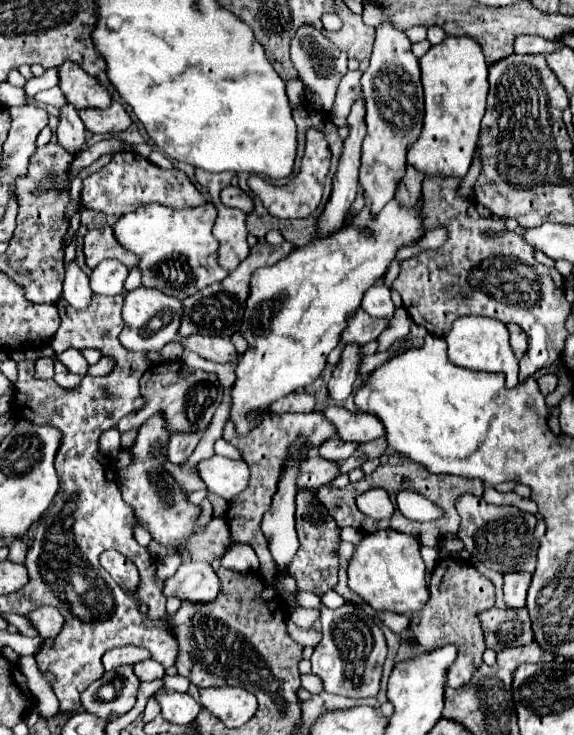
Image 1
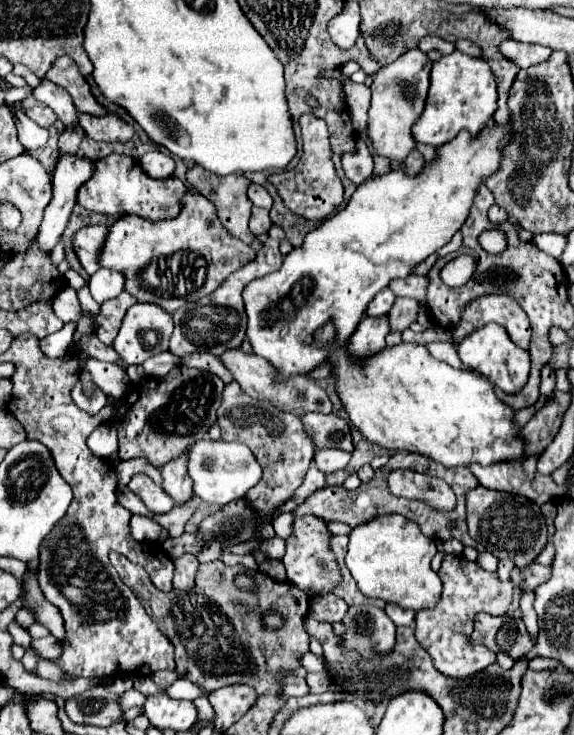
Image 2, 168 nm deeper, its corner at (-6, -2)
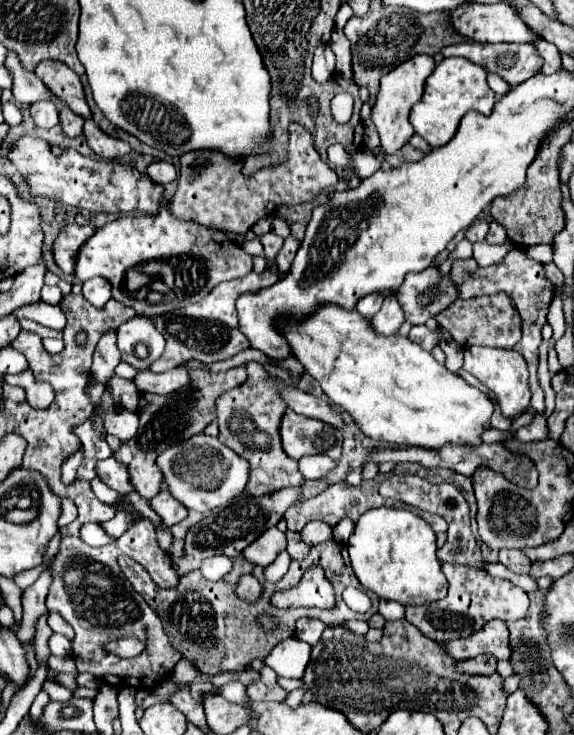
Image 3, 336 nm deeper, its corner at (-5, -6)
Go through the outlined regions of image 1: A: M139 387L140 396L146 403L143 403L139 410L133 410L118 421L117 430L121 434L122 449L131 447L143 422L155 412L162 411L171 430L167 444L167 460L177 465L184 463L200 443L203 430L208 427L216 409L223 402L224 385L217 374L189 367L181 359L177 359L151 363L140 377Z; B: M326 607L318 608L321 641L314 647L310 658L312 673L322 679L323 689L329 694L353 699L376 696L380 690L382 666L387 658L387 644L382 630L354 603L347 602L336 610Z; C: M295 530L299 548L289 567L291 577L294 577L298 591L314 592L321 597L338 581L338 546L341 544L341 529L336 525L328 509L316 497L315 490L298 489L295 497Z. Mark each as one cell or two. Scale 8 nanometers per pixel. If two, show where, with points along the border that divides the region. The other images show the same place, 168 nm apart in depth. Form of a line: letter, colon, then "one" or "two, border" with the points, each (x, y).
A: two, border (202, 431), (180, 430), (171, 432)
B: one
C: one

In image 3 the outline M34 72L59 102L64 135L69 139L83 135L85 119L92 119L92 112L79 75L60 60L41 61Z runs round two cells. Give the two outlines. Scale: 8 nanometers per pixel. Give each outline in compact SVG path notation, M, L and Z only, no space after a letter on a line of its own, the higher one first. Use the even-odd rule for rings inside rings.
M45 60L36 66L34 72L52 95L56 96L59 104L65 103L83 119L92 119L79 75L69 66L60 60Z
M65 103L59 104L60 107L60 127L64 135L69 139L77 138L83 135L83 125L85 119L79 117Z

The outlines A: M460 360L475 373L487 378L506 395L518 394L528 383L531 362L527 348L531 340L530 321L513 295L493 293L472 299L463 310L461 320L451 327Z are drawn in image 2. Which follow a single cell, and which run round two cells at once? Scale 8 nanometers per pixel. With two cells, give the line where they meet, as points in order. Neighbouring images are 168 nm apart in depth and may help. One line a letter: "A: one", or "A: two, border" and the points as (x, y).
A: two, border (457, 343), (478, 327), (495, 322), (504, 328), (507, 335), (519, 347), (526, 350)

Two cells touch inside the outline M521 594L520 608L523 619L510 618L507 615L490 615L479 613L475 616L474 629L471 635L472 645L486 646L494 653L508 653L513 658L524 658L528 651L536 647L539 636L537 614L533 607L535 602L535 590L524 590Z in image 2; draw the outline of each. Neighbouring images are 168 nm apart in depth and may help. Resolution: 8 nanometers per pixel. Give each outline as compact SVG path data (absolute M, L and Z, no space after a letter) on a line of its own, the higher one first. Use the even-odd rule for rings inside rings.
M524 590L526 594L521 594L520 608L523 614L523 621L526 629L531 635L533 647L536 647L537 637L539 636L539 625L537 621L537 614L533 607L535 602L535 590Z
M487 613L475 616L471 643L486 646L494 653L508 653L513 658L524 658L533 649L531 635L523 619Z

